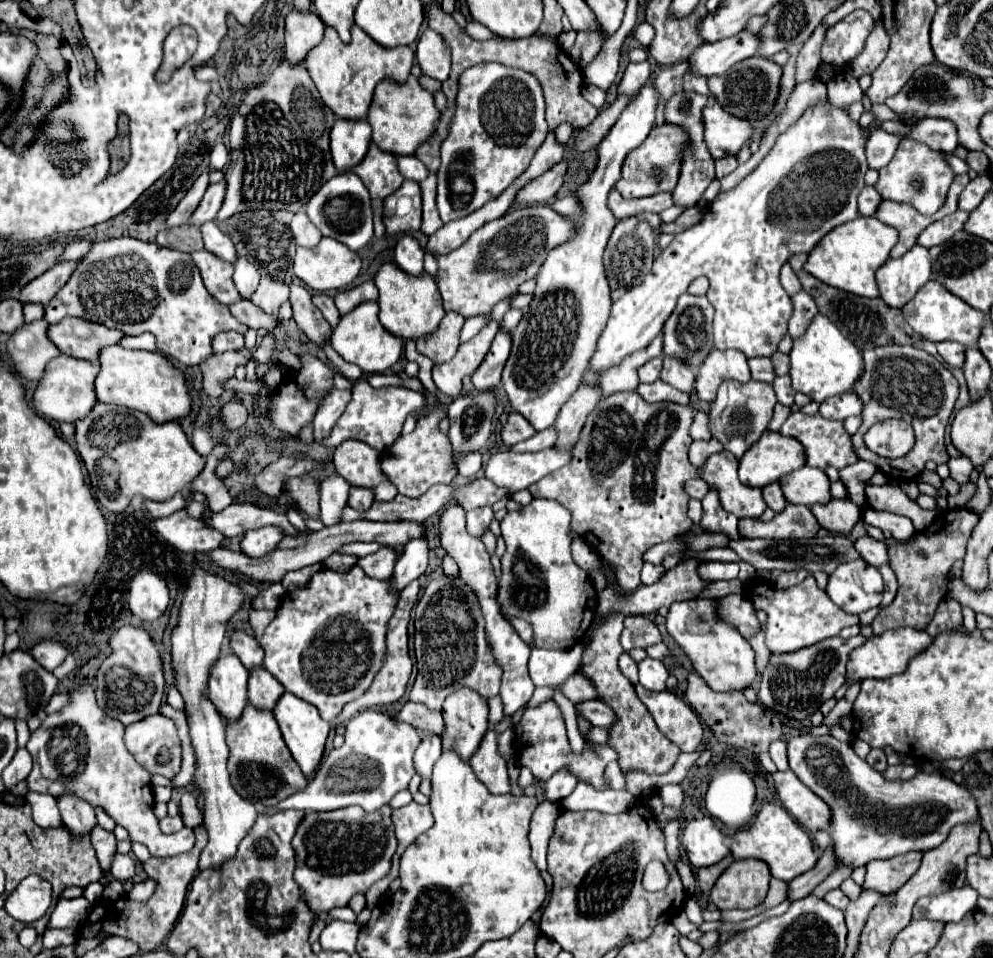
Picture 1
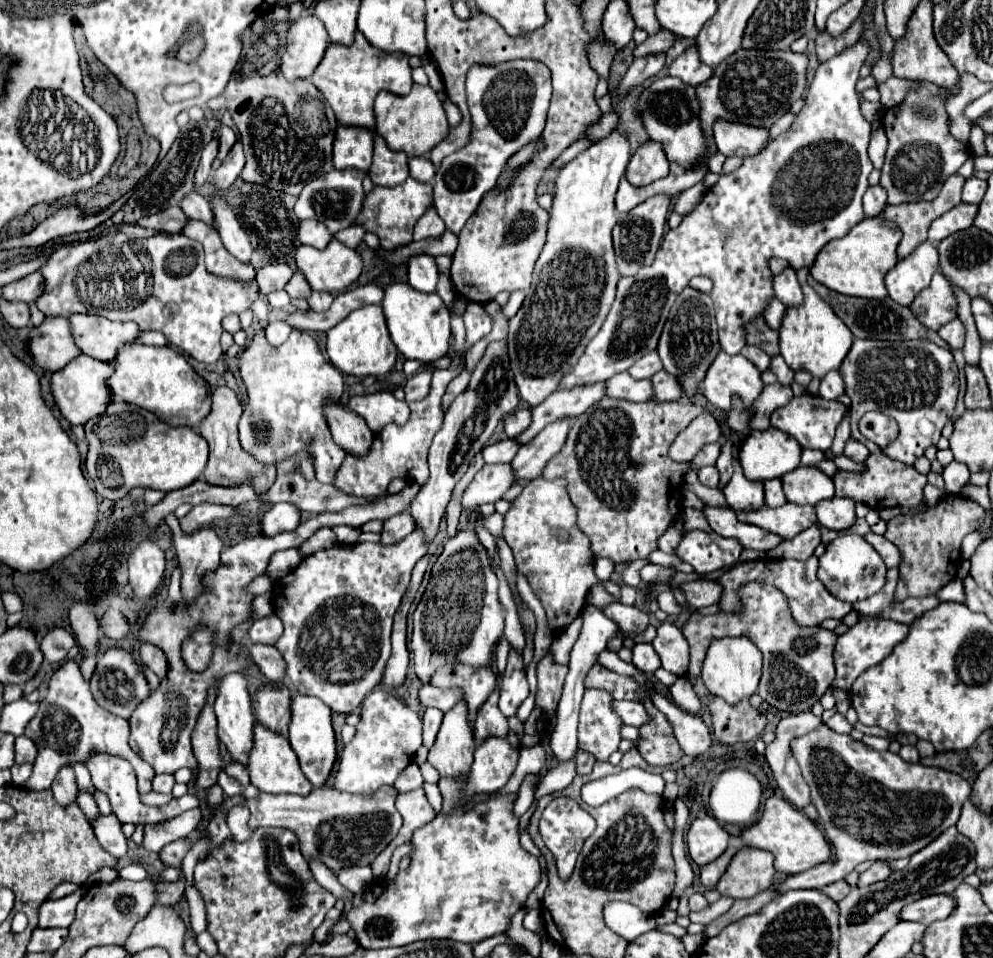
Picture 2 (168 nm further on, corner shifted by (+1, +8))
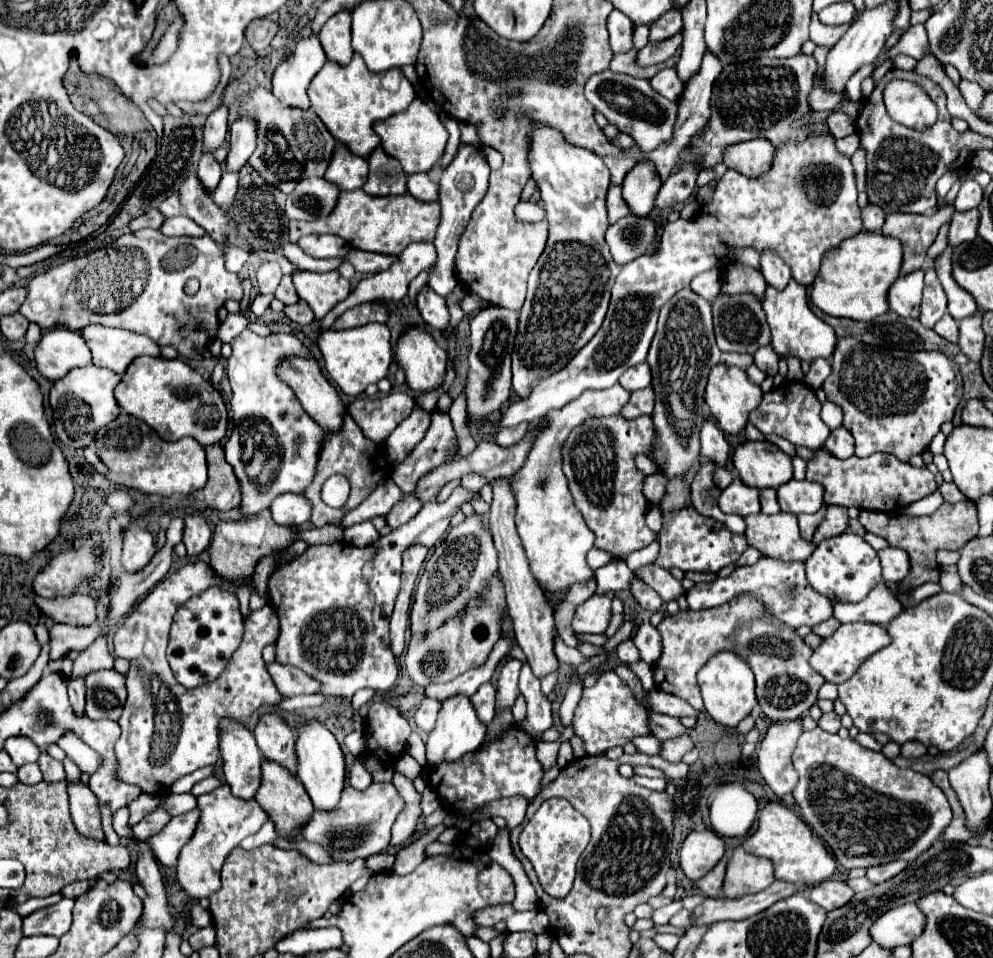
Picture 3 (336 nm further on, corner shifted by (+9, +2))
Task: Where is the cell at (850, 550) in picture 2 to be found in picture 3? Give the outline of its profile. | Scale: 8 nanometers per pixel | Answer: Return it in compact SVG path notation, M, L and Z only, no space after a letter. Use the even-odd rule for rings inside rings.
M843 533L821 541L813 555L805 561L805 567L811 587L817 593L829 597L831 601L863 601L863 597L881 581L881 565L877 551L869 543L865 543L863 537L853 533Z

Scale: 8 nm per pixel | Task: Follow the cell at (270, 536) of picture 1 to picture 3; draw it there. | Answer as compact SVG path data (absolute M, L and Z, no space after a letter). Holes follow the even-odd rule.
M285 493L279 495L271 505L271 515L277 525L283 527L299 527L311 517L311 505L305 495Z

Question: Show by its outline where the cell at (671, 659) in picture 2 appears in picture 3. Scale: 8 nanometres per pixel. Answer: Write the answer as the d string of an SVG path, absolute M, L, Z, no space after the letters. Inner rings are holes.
M643 623L635 635L633 635L633 643L637 645L641 659L647 665L655 665L663 653L663 643L661 643L661 635L657 631L657 627L653 627L651 623Z

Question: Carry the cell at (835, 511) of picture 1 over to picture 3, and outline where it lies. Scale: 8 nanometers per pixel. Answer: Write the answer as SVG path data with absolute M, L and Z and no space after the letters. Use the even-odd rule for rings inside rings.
M829 505L829 507L827 507L827 513L825 513L825 519L821 521L821 525L819 525L817 531L815 531L813 543L819 545L823 539L841 535L841 533L847 529L847 521L849 521L849 517L847 517L847 507Z

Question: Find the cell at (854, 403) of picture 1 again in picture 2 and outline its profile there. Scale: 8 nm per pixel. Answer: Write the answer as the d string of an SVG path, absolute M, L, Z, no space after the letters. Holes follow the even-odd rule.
M829 371L827 375L821 377L819 395L823 399L837 399L843 393L845 393L845 385L843 385L843 379L841 379L839 371Z

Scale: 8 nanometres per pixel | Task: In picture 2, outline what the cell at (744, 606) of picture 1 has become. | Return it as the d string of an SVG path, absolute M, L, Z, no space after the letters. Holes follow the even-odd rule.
M701 579L689 581L683 585L677 585L677 589L681 589L681 593L687 599L687 605L693 609L713 605L721 597L721 585L717 585L715 581L701 581Z

